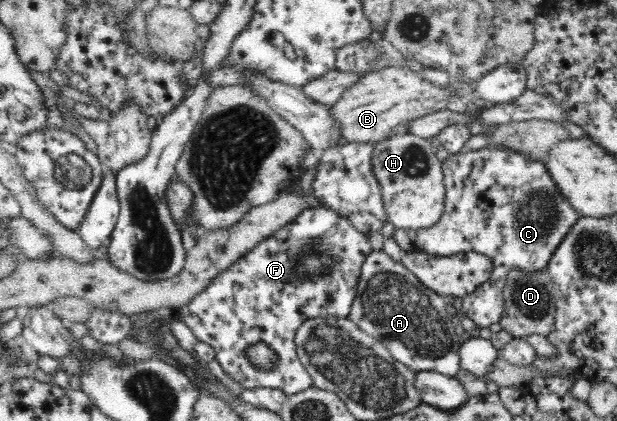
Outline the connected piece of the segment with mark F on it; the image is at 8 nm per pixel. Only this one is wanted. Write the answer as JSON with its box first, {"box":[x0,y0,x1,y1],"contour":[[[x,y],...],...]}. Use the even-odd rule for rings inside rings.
{"box":[177,206,371,395],"contour":[[[320,206],[317,208],[311,207],[310,209],[303,211],[302,214],[297,216],[297,218],[295,218],[292,222],[285,225],[284,228],[277,230],[277,232],[274,232],[271,236],[265,237],[263,240],[259,241],[257,246],[254,246],[249,252],[246,252],[242,257],[239,257],[235,262],[233,262],[227,270],[224,270],[222,273],[219,273],[216,278],[213,278],[211,283],[203,290],[203,292],[201,292],[198,296],[195,296],[195,298],[190,300],[185,306],[180,307],[177,314],[183,321],[185,321],[185,325],[193,331],[197,340],[205,342],[215,349],[215,358],[217,362],[221,364],[223,370],[230,378],[241,384],[241,391],[243,389],[254,388],[258,388],[260,390],[275,388],[283,391],[283,393],[287,395],[295,394],[296,392],[304,391],[314,385],[311,375],[306,371],[306,368],[298,359],[298,354],[296,353],[294,336],[296,335],[297,329],[301,326],[301,324],[303,324],[303,321],[307,319],[324,316],[348,316],[351,310],[351,305],[353,304],[354,298],[357,294],[359,275],[363,261],[367,258],[368,254],[371,254],[371,251],[368,234],[359,232],[359,229],[353,227],[349,220],[330,209]],[[261,341],[267,343],[267,346],[271,347],[271,349],[275,350],[277,355],[279,355],[279,362],[277,362],[277,366],[275,366],[275,368],[271,368],[271,370],[264,370],[264,368],[257,368],[256,366],[253,366],[246,357],[246,348],[249,345]]]}

